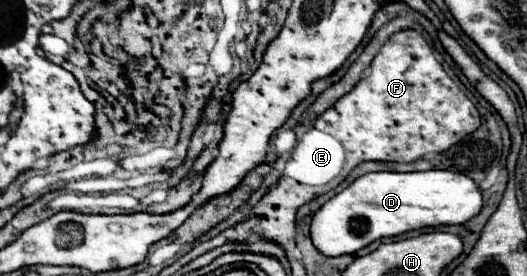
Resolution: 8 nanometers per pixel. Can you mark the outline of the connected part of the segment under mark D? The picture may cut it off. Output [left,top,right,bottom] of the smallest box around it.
[310,170,482,256]

